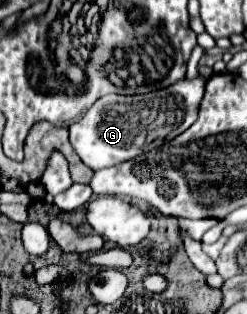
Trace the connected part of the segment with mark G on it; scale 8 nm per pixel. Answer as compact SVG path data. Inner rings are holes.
M198 74L193 81L183 79L169 89L159 89L145 95L105 95L83 115L81 121L69 127L69 141L81 161L91 169L115 167L135 159L175 139L193 125L206 81Z

